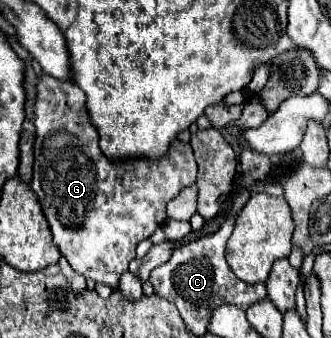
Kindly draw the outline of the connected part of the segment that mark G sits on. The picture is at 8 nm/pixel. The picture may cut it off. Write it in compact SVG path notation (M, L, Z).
M43 72L37 80L37 98L35 98L35 104L33 104L33 112L35 112L35 144L33 144L33 150L35 150L35 164L33 164L33 182L31 182L31 188L33 192L37 194L39 198L39 204L43 208L43 214L49 222L49 228L53 232L53 242L55 246L59 248L61 256L67 258L69 266L81 274L85 280L93 280L95 284L107 284L111 288L117 288L119 286L119 280L121 280L121 274L127 272L129 268L129 262L135 258L135 248L141 240L149 238L155 230L161 228L161 222L167 220L167 202L173 200L183 188L191 186L197 178L197 162L193 158L193 150L189 144L183 144L181 140L173 142L173 146L169 148L169 156L165 156L161 162L109 162L103 154L101 154L101 148L97 144L97 132L93 130L93 126L89 126L89 122L85 122L85 94L81 90L77 90L77 86L69 84L69 82L63 82L63 80L57 80L53 76L49 76L47 72Z

